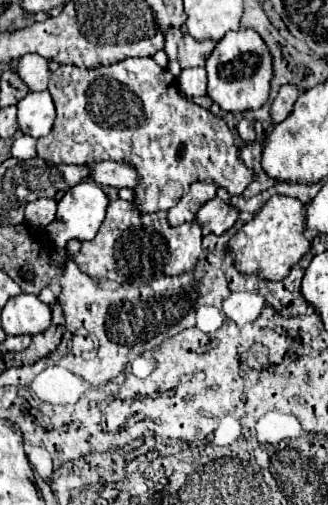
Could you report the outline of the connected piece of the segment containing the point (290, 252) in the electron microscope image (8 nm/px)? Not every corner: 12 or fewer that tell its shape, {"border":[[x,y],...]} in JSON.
{"border":[[272,196],[226,244],[244,274],[282,280],[310,250],[306,204]]}

